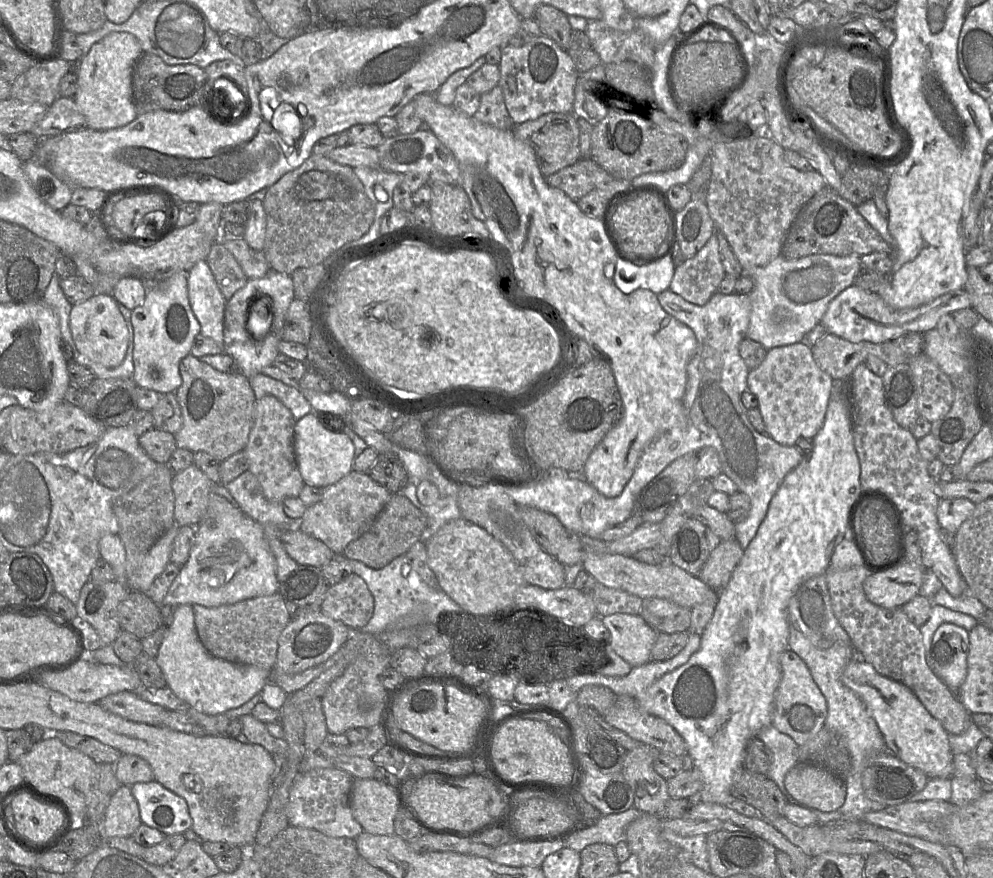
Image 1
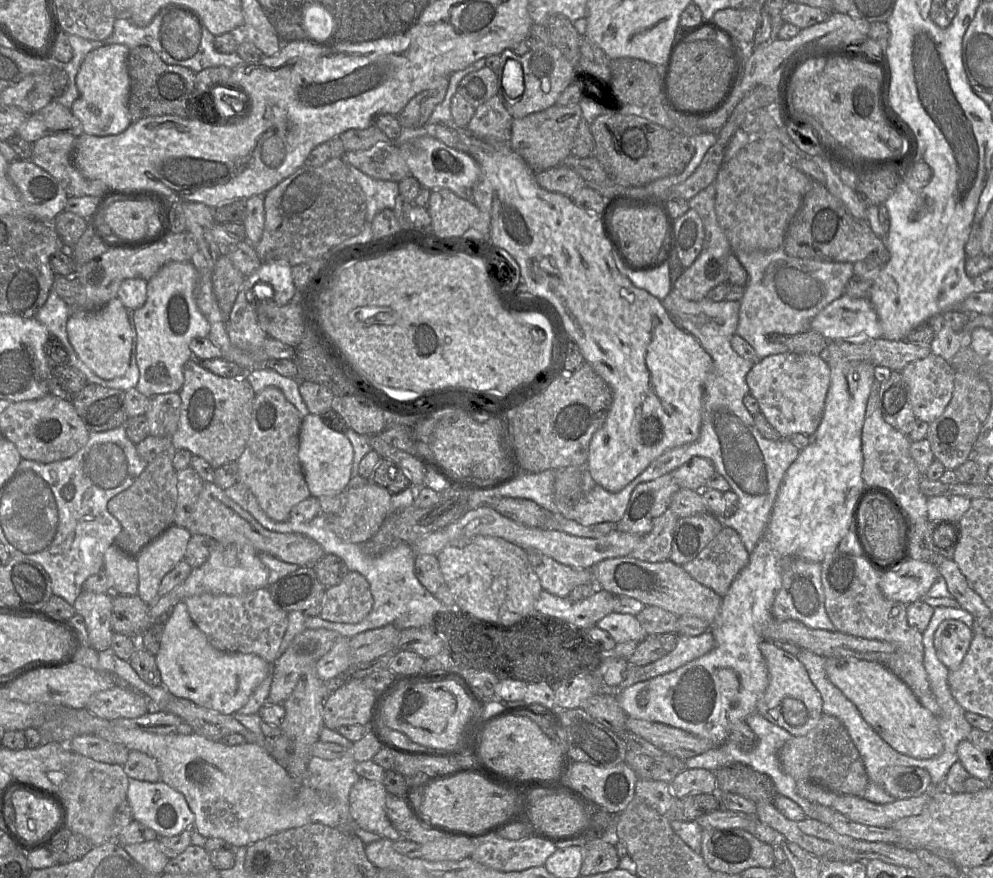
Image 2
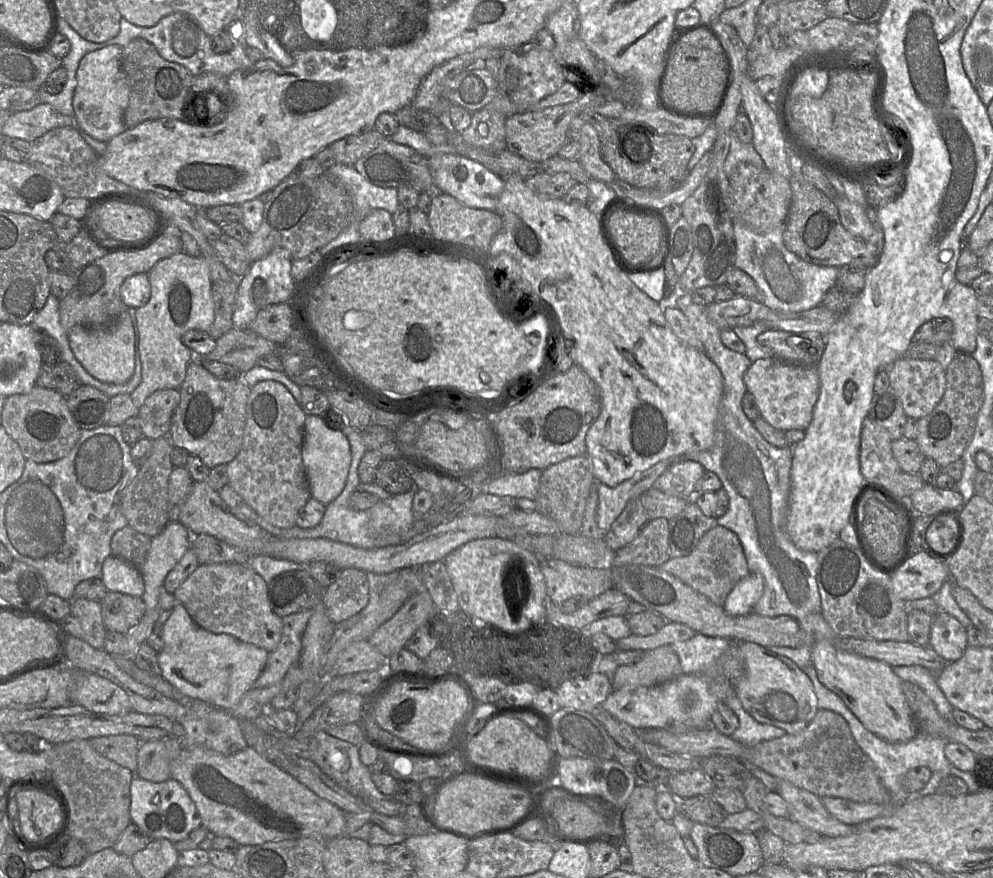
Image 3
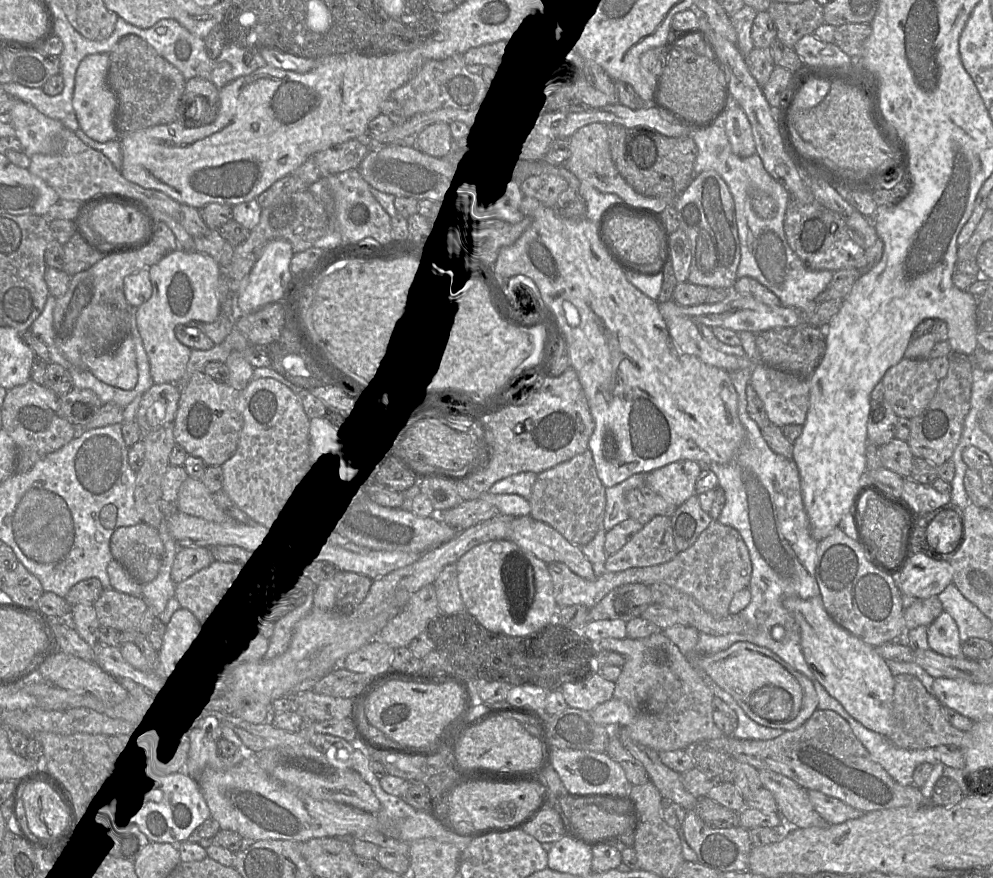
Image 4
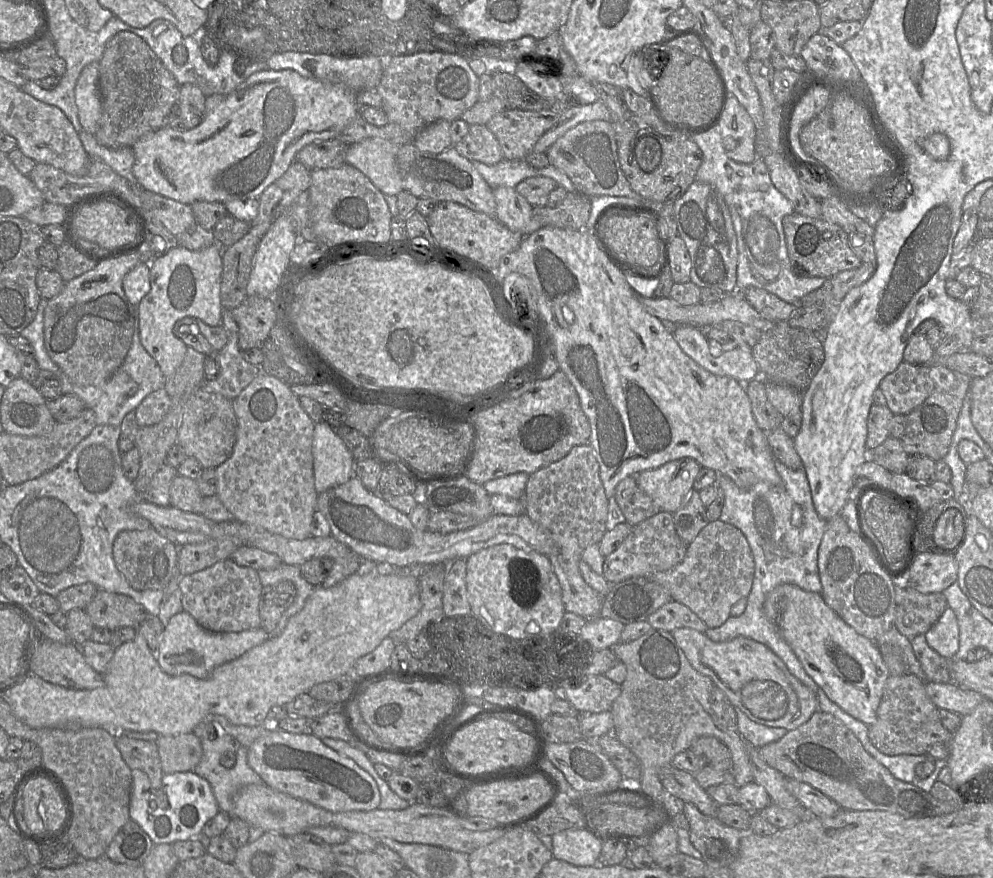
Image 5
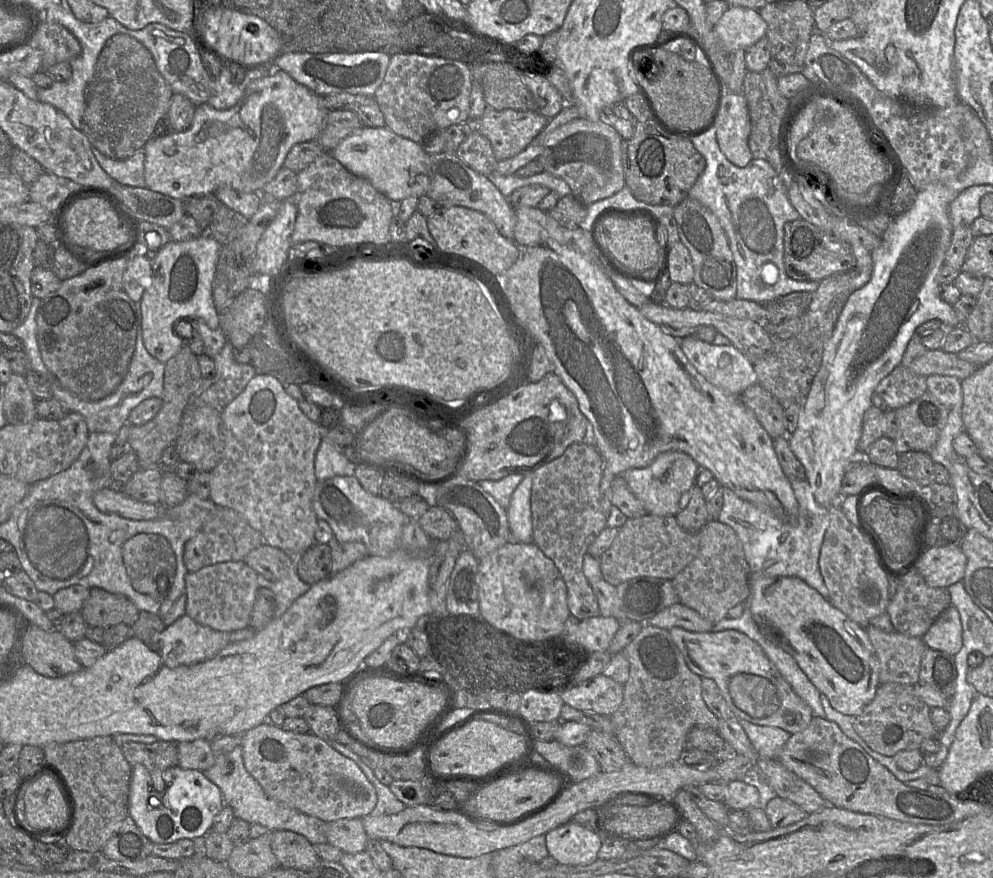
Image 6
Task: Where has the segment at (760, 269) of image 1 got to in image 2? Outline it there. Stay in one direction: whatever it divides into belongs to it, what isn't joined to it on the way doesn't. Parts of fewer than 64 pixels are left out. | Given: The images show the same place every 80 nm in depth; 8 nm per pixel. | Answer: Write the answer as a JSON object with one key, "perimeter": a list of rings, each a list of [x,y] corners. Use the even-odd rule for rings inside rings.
{"perimeter":[[[782,247],[768,251],[733,253],[748,274],[744,295],[740,300],[736,334],[754,348],[760,359],[787,352],[786,346],[771,342],[769,335],[795,335],[811,330],[812,319],[844,294],[853,276],[853,263],[792,257]]]}

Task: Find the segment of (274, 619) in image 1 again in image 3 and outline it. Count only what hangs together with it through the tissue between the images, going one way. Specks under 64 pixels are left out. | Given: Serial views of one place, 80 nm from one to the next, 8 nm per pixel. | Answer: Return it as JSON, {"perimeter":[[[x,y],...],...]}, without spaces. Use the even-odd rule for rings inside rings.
{"perimeter":[[[213,563],[200,565],[174,592],[176,602],[183,604],[192,619],[203,629],[235,638],[272,651],[280,641],[283,619],[271,608],[268,587],[261,575],[246,563]]]}

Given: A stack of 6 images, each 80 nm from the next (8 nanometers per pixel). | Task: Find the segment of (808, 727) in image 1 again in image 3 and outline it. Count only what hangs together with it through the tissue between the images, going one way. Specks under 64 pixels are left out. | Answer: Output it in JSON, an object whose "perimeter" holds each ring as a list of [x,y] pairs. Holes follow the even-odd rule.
{"perimeter":[[[734,641],[744,664],[735,694],[743,708],[759,723],[781,728],[788,734],[804,730],[819,711],[814,686],[792,660],[750,641]]]}

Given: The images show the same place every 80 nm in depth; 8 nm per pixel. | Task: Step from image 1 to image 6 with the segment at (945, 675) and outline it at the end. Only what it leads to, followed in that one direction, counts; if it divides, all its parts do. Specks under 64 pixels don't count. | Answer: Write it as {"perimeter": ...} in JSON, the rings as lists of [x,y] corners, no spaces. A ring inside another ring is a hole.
{"perimeter":[[[949,606],[935,620],[923,641],[927,647],[955,656],[962,647],[962,624],[960,614],[954,606]]]}

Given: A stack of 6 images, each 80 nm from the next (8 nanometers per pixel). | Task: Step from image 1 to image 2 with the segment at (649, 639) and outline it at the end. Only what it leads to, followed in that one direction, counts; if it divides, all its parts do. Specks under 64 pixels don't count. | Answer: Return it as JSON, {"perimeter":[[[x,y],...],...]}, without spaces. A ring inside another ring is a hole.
{"perimeter":[[[612,612],[600,619],[596,626],[607,631],[616,643],[617,640],[618,643],[641,642],[648,636],[636,616],[630,614]]]}

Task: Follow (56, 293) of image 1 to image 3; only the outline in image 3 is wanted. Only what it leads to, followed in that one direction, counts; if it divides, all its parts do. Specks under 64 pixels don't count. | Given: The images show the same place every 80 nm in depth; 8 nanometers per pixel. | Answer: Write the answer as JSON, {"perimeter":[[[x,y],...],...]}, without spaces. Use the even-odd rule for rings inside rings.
{"perimeter":[[[50,294],[44,307],[36,314],[32,325],[40,332],[46,332],[53,337],[58,343],[58,347],[62,354],[62,350],[68,347],[68,331],[63,328],[60,322],[60,300]]]}

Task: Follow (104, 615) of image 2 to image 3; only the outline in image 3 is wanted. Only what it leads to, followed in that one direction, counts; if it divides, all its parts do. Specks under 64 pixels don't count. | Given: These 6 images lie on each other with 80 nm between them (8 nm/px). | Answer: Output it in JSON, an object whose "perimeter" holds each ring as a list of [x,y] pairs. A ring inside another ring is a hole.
{"perimeter":[[[73,599],[71,614],[80,621],[83,639],[92,647],[103,649],[107,628],[103,623],[100,601]]]}

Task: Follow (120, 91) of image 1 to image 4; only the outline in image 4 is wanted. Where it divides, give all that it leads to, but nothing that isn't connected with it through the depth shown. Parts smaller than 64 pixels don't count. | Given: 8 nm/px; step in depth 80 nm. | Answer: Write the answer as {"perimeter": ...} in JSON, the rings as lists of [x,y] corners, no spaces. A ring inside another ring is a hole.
{"perimeter":[[[109,53],[86,56],[80,62],[76,71],[72,101],[80,129],[82,129],[88,137],[100,143],[120,138],[115,126],[117,98],[107,82],[109,64]]]}

